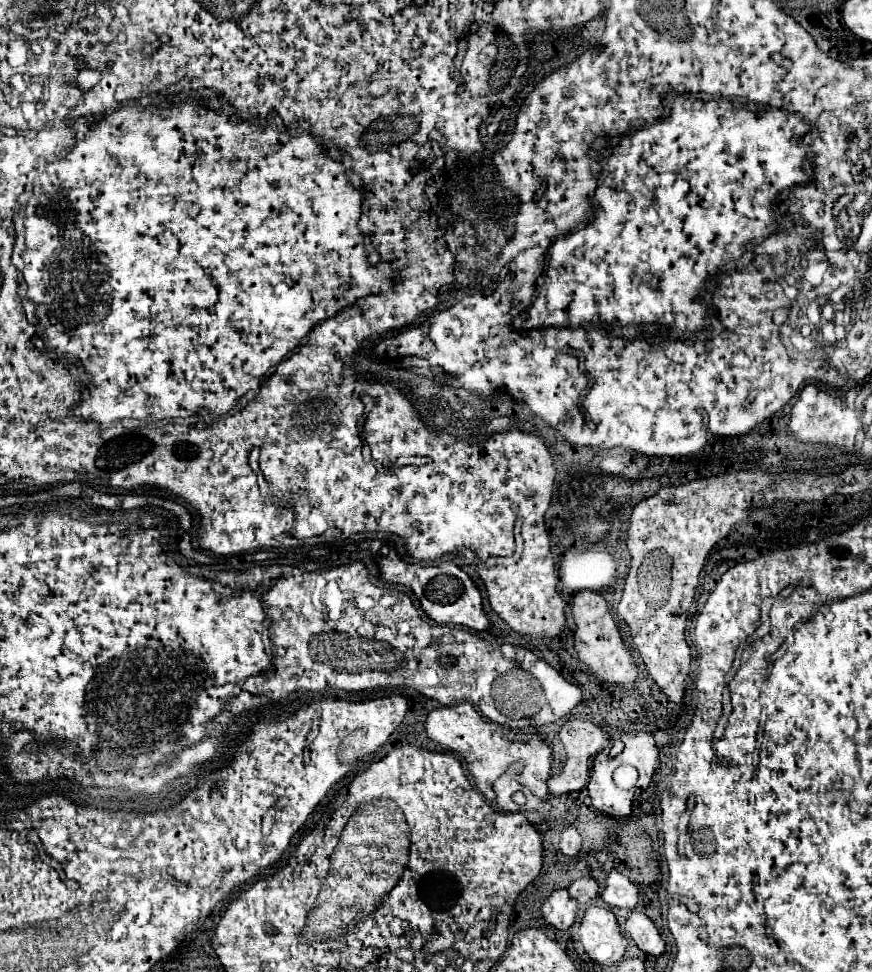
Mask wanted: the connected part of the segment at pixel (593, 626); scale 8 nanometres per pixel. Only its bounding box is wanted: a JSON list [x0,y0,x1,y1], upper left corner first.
[572,591,636,689]

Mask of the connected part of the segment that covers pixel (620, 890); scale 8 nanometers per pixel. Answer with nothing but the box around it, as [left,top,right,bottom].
[600,871,638,909]

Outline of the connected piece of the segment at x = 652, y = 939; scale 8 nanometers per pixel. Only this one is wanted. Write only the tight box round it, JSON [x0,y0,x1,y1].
[624,911,664,955]

